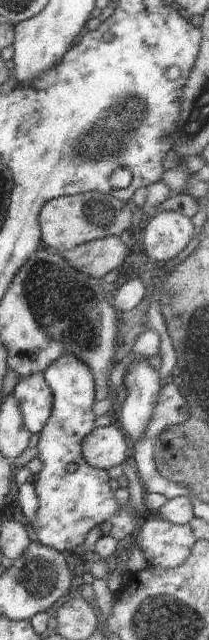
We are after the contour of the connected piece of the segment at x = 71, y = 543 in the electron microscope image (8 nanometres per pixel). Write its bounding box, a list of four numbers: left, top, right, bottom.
[32,355,139,552]

